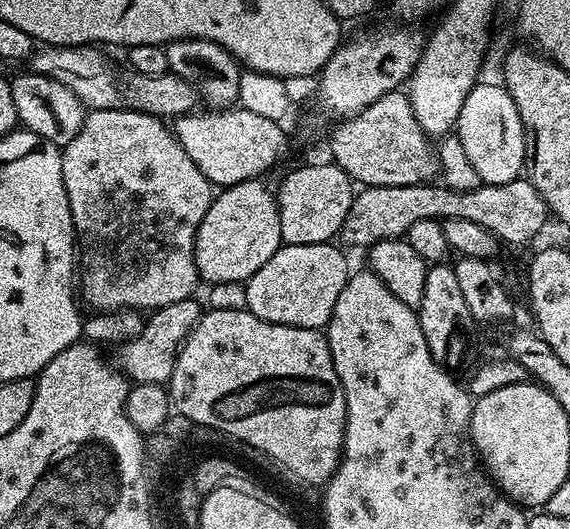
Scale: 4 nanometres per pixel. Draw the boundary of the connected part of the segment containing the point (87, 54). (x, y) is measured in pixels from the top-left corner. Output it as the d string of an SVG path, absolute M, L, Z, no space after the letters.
M42 45L32 56L32 69L41 75L60 81L60 85L68 85L82 104L92 111L129 106L132 111L143 111L149 115L157 115L163 121L173 120L179 115L191 114L199 106L198 90L179 75L164 74L160 77L144 77L140 73L130 71L130 88L125 91L118 80L118 71L101 55L94 45L80 47L52 47Z

